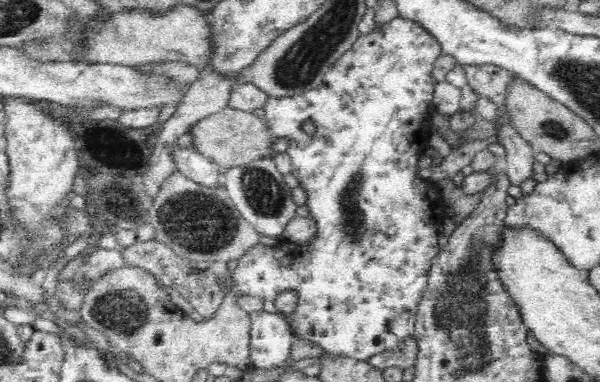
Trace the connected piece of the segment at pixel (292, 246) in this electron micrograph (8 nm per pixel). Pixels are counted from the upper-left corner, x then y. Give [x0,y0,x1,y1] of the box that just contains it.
[233,16,444,361]

